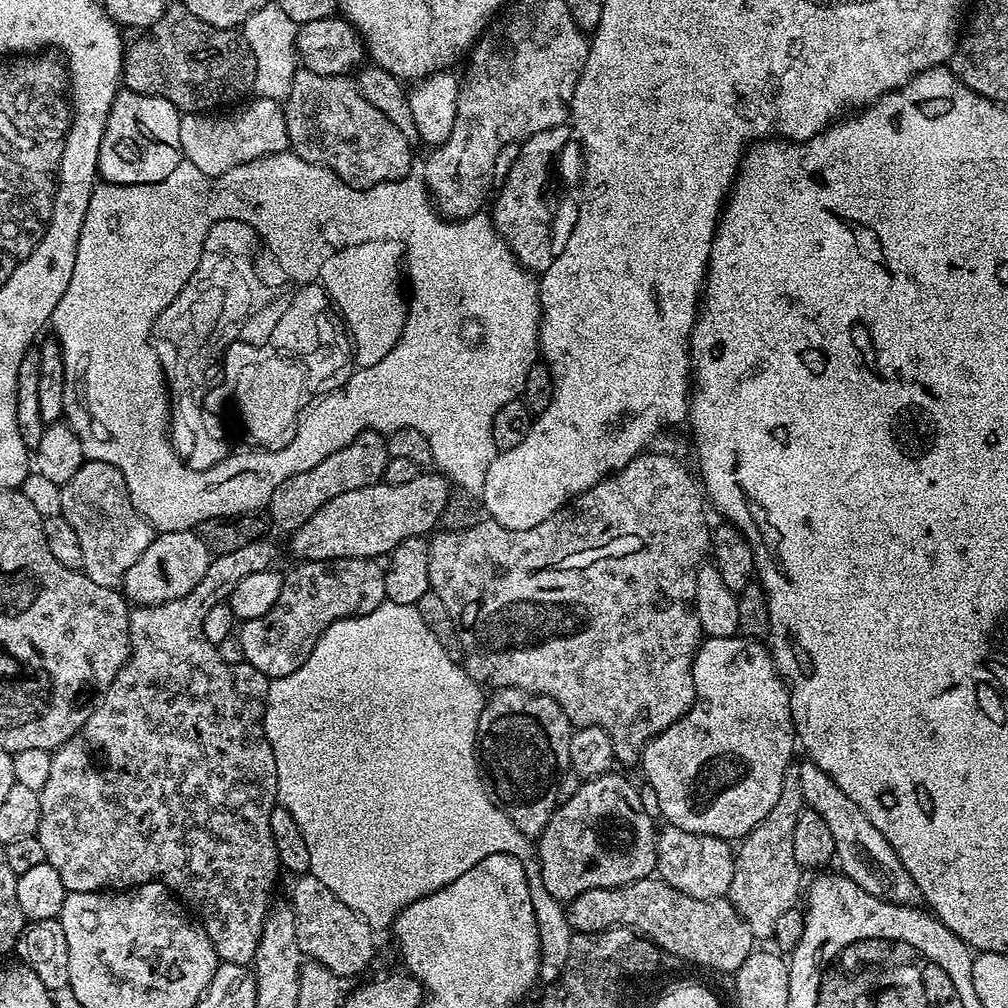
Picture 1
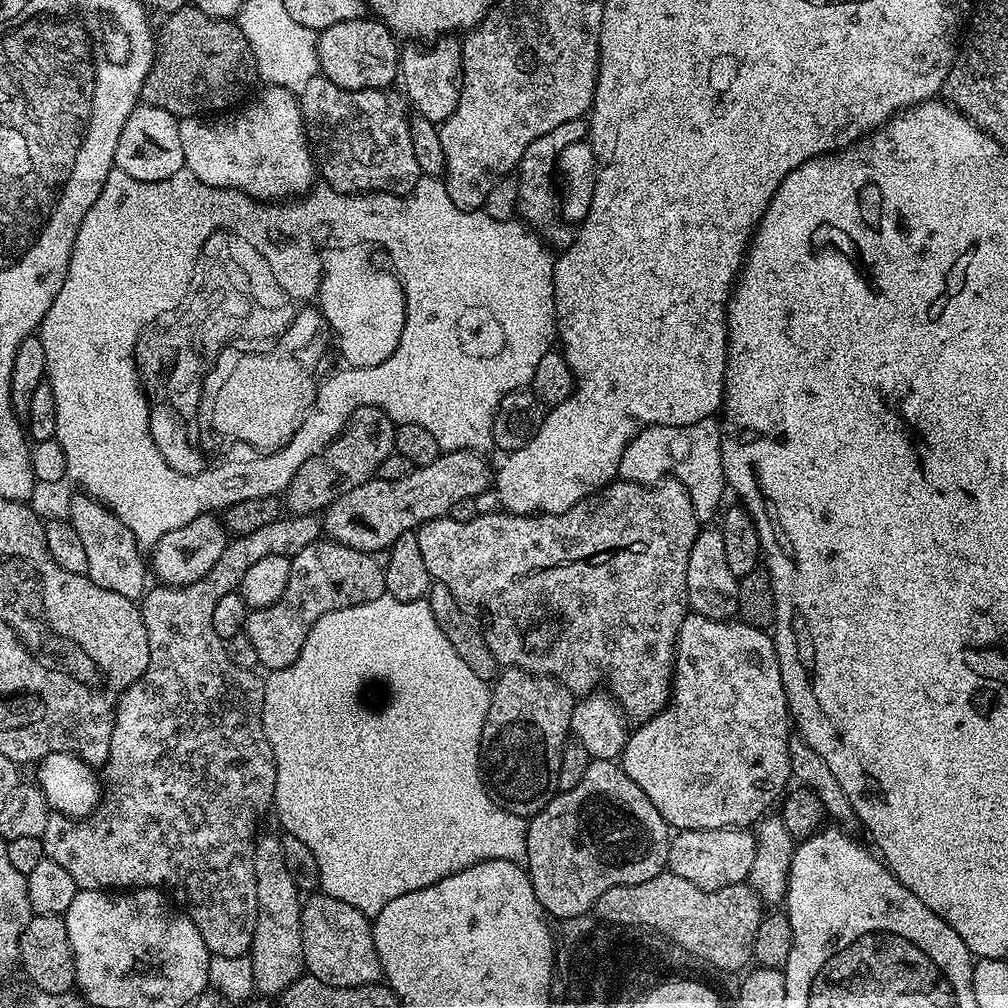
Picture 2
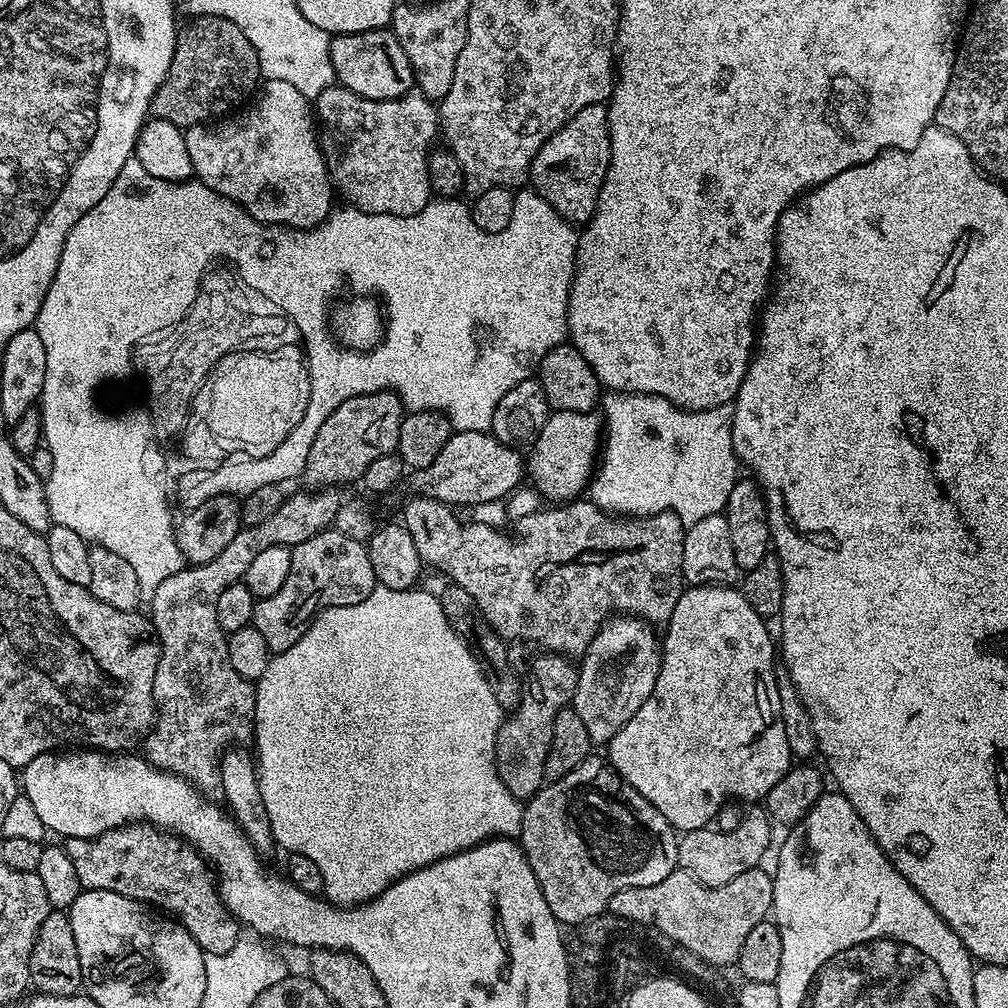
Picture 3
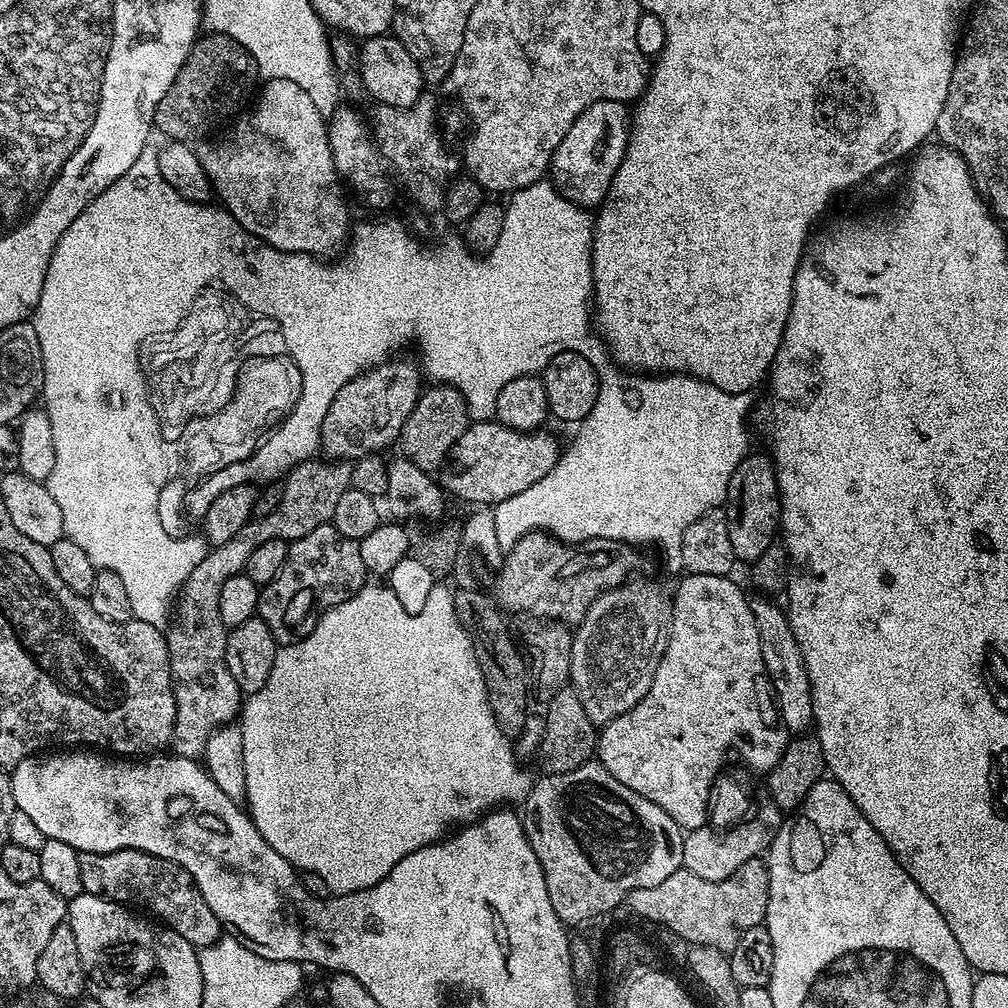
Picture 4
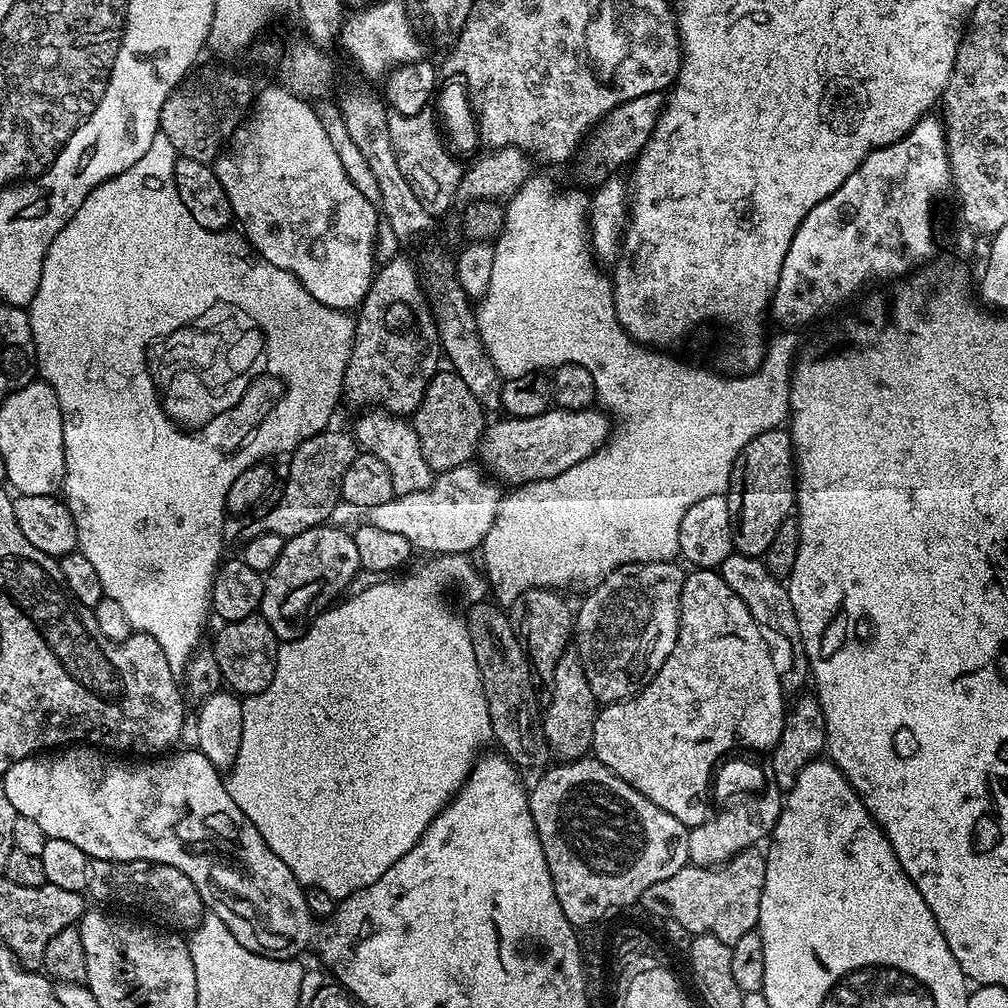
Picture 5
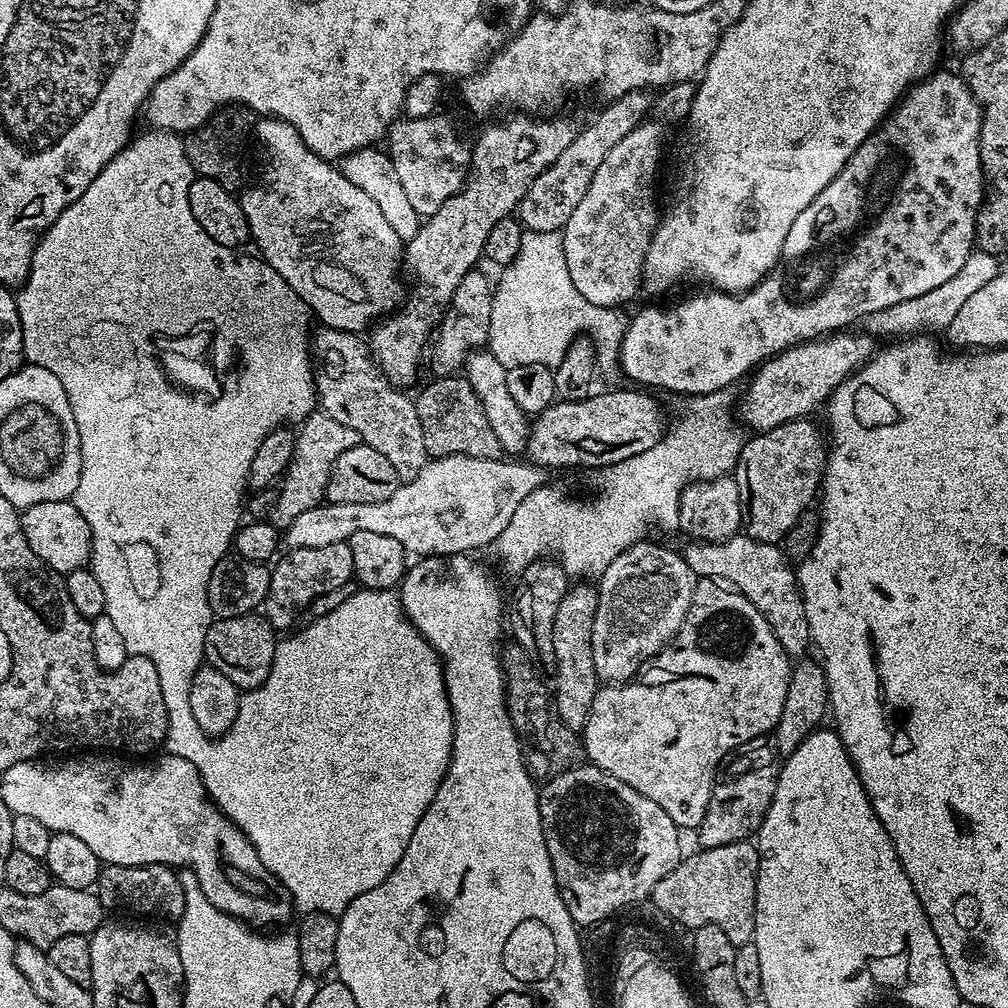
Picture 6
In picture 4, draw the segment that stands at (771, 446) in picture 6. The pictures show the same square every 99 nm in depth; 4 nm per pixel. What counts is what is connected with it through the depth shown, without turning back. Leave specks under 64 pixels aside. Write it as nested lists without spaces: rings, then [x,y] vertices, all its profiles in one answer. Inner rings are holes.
[[[753,451],[751,454],[744,457],[742,462],[738,462],[738,470],[734,470],[734,478],[730,478],[730,486],[728,487],[728,499],[726,501],[726,519],[728,522],[728,529],[730,530],[730,546],[734,550],[737,561],[751,562],[762,558],[762,553],[766,550],[766,546],[770,546],[777,539],[778,529],[780,527],[780,497],[776,491],[776,466],[771,455]]]

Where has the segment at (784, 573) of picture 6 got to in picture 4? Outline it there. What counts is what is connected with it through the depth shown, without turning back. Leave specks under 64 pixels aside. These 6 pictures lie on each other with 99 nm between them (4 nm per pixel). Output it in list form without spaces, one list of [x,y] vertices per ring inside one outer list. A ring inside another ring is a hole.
[[[760,594],[753,595],[750,600],[758,626],[758,642],[762,646],[762,662],[772,683],[772,694],[776,697],[776,709],[780,712],[781,724],[790,734],[804,734],[814,724],[814,698],[810,678],[788,621],[788,613],[772,600],[775,599],[765,598]]]

